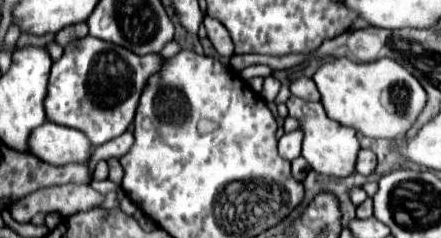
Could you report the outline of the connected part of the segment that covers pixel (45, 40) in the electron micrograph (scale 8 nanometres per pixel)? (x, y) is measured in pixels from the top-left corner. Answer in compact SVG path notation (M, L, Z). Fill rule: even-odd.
M24 34L24 36L20 36L20 40L18 40L16 48L26 46L26 44L34 44L34 46L46 46L46 44L50 44L52 40L54 40L54 34L46 34L46 36L42 36L42 38L38 38L38 36L30 36L30 34Z

